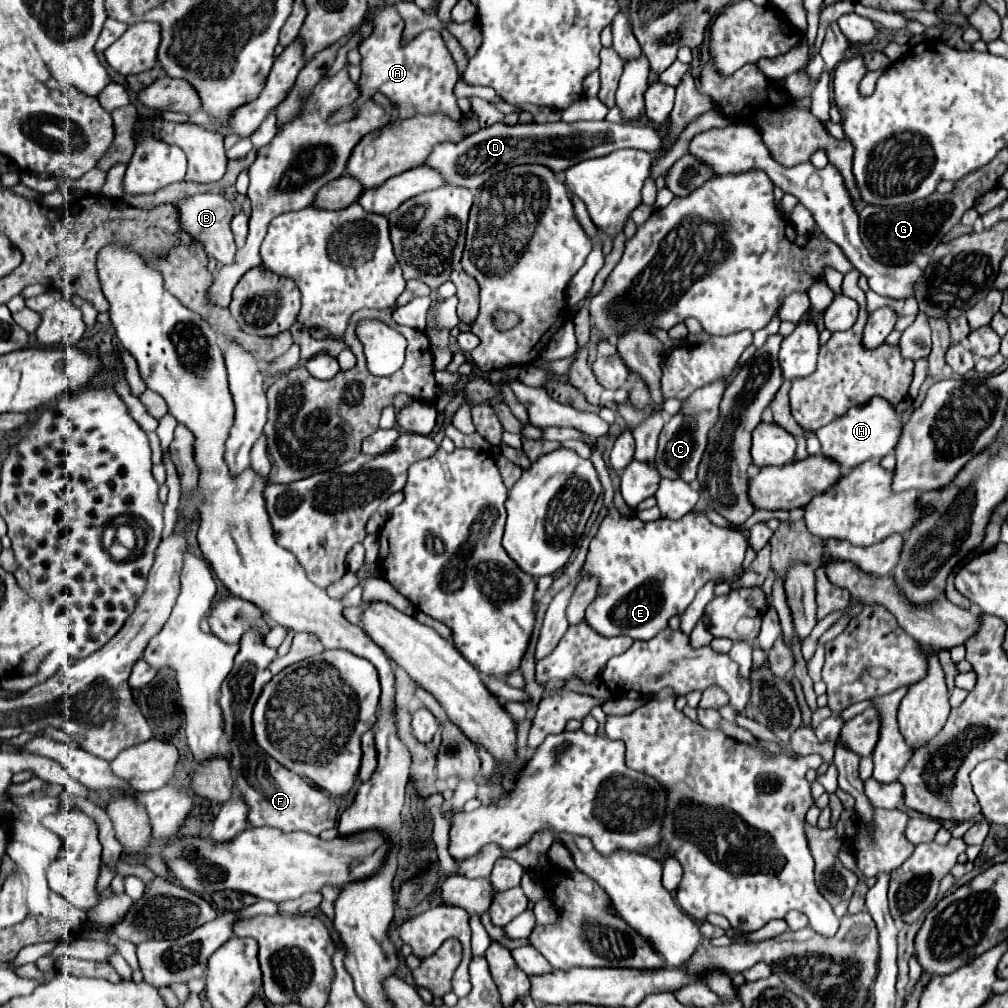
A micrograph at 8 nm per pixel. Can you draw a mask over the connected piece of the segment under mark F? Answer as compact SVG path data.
M247 631L241 639L241 651L235 657L235 665L221 685L221 711L225 719L225 735L229 739L231 767L235 775L235 787L245 797L249 805L249 823L253 827L277 827L281 831L305 831L309 835L319 835L337 823L337 805L321 789L311 787L299 775L287 771L273 757L259 749L253 737L251 711L263 689L271 679L269 663L275 659L275 649L263 645L263 637L257 631Z

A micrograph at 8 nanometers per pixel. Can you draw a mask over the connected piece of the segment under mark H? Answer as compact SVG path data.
M873 397L863 407L851 407L843 417L839 417L819 429L821 455L839 463L841 471L847 473L849 469L857 467L859 463L863 463L867 459L879 461L887 453L891 453L899 441L901 427L903 427L903 423L899 421L895 407L889 405L881 397Z

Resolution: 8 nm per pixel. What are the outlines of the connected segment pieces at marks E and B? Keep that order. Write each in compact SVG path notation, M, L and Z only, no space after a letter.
M615 507L609 509L607 517L603 519L595 539L591 541L589 555L585 561L585 569L589 575L599 579L599 593L597 599L587 607L585 621L605 637L613 635L627 635L631 639L651 639L659 631L667 627L667 621L673 615L681 615L687 605L695 599L695 593L707 581L727 581L735 583L743 575L743 559L745 559L747 541L741 533L733 529L723 529L713 525L703 513L689 513L679 521L671 519L657 519L657 521L641 521L637 517L625 519L619 515Z
M199 193L199 195L193 195L193 197L187 197L183 199L181 203L175 203L177 209L181 211L181 227L183 231L199 241L203 247L205 247L205 253L213 259L217 259L219 263L231 263L235 259L235 241L233 241L233 233L231 233L231 219L235 215L231 203L221 195L221 193Z

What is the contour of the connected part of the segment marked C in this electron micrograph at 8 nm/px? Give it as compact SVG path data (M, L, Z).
M727 379L715 383L711 381L711 385L703 385L701 389L695 389L695 393L691 393L691 397L687 397L681 403L679 413L665 423L659 435L659 449L655 455L655 467L661 473L661 477L667 479L679 477L687 483L691 483L697 477L697 465L707 447L711 425L715 425L715 421L719 419L719 403L725 389L727 389Z

